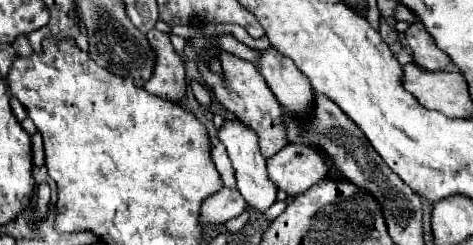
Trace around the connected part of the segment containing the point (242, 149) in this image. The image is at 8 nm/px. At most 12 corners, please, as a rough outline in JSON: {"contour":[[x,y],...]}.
{"contour":[[226,118],[218,138],[236,188],[258,212],[276,202],[258,136]]}

